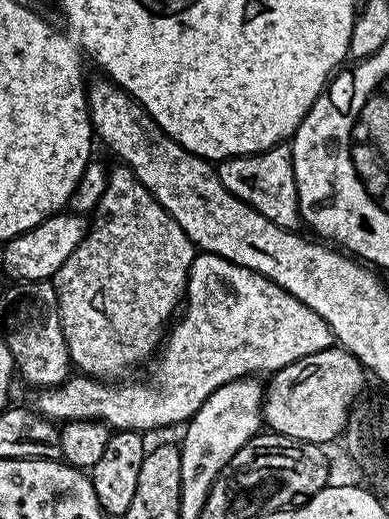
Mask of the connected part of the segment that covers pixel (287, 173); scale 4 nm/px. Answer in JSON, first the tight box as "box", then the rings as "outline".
{"box":[215,144,301,231],"outline":[[[282,144],[262,154],[247,154],[243,158],[226,158],[215,166],[217,179],[241,202],[259,211],[267,220],[284,230],[296,231],[301,222],[297,209],[297,181],[293,175],[293,152]]]}

